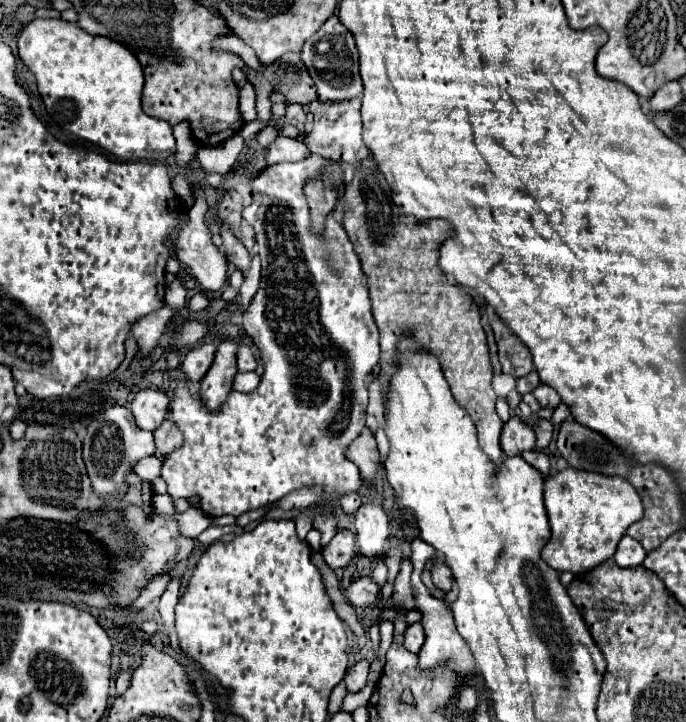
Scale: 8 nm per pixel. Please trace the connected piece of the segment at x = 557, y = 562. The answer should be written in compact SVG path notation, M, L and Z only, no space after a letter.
M574 468L546 478L544 504L552 536L542 548L542 558L558 572L582 574L612 558L628 526L642 518L642 500L628 480Z

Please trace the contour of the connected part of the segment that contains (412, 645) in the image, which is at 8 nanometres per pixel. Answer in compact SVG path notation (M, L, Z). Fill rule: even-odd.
M416 622L416 624L410 624L410 628L406 628L406 636L404 636L404 648L412 654L418 654L420 648L424 644L424 630L422 630L422 624Z

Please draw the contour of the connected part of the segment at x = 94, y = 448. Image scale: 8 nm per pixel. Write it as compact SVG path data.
M112 406L94 418L88 426L88 434L84 438L84 464L92 482L92 488L98 496L124 498L126 496L126 476L134 472L134 464L142 458L154 454L154 438L152 432L146 432L136 426L134 416L124 406Z

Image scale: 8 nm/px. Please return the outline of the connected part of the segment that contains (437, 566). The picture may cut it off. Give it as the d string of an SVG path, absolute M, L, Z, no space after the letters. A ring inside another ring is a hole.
M440 556L434 560L432 580L434 580L434 584L436 584L440 590L444 590L444 592L448 592L448 590L452 588L452 584L450 584L450 568L442 562Z

